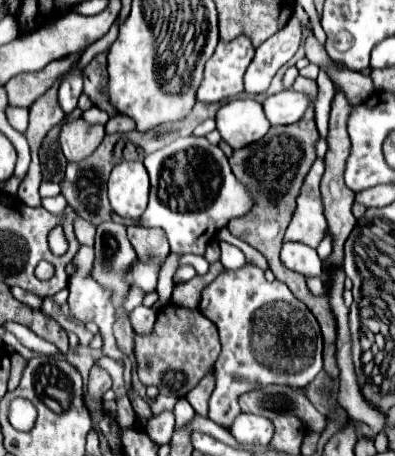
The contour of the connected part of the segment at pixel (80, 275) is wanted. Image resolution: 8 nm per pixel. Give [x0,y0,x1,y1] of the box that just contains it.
[69,246,123,359]

